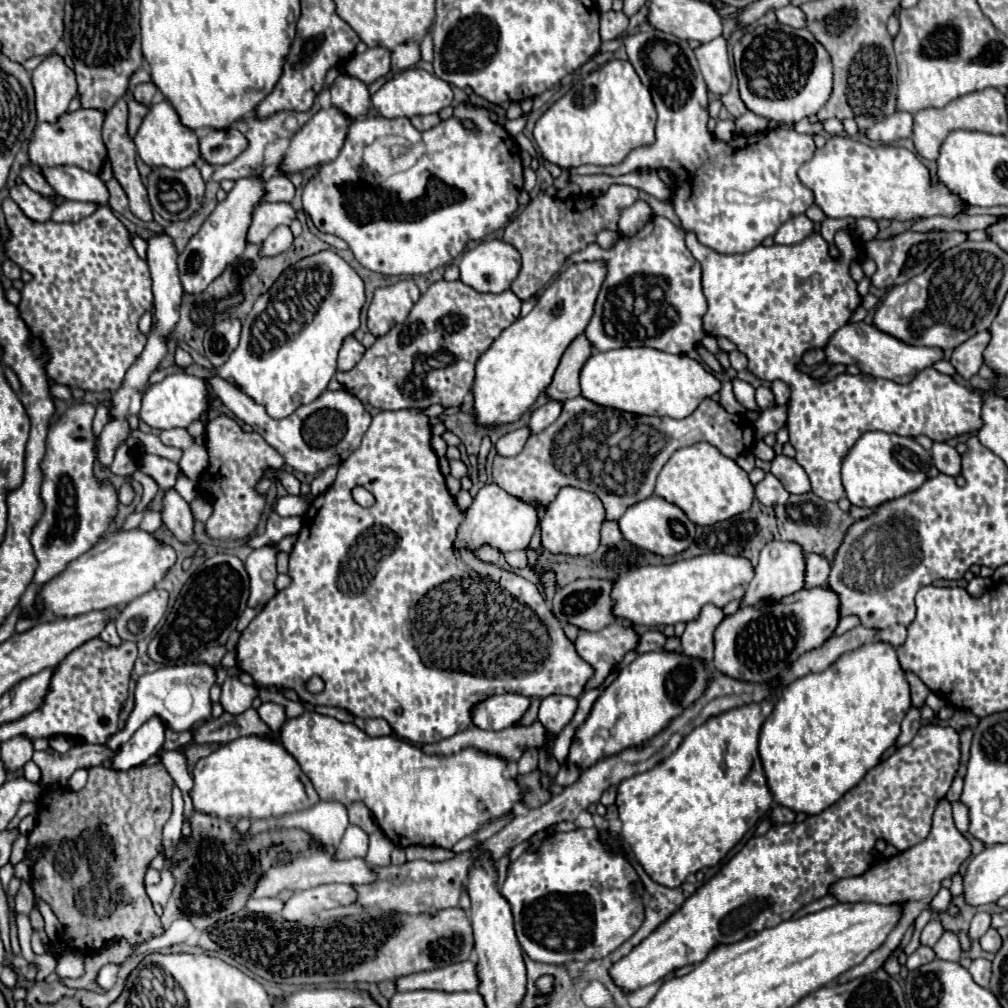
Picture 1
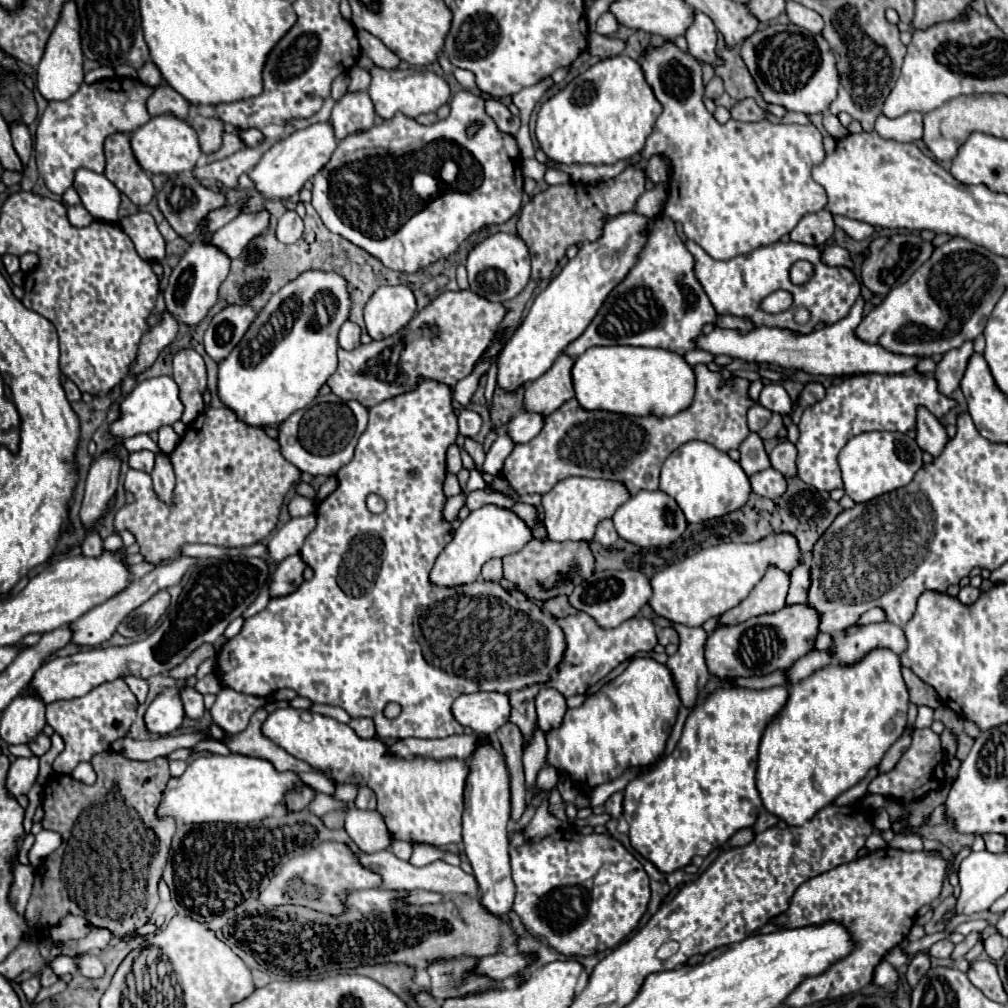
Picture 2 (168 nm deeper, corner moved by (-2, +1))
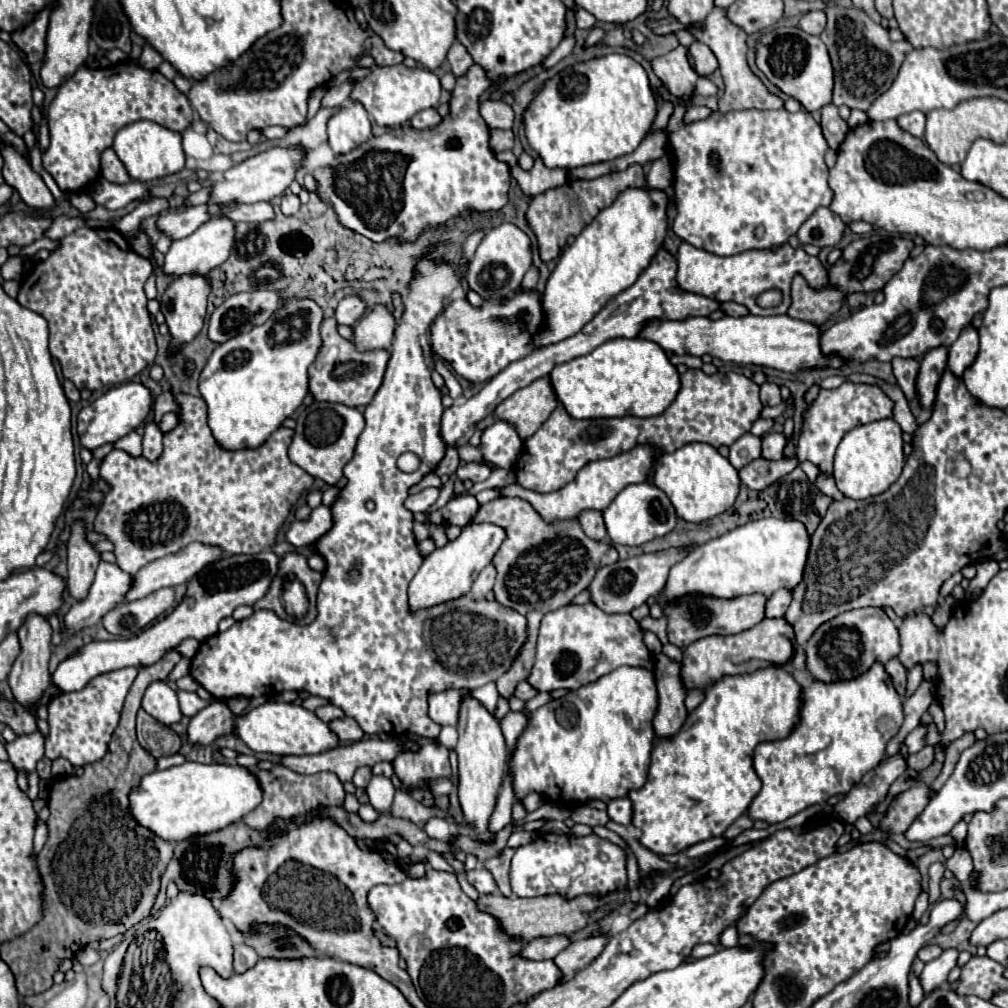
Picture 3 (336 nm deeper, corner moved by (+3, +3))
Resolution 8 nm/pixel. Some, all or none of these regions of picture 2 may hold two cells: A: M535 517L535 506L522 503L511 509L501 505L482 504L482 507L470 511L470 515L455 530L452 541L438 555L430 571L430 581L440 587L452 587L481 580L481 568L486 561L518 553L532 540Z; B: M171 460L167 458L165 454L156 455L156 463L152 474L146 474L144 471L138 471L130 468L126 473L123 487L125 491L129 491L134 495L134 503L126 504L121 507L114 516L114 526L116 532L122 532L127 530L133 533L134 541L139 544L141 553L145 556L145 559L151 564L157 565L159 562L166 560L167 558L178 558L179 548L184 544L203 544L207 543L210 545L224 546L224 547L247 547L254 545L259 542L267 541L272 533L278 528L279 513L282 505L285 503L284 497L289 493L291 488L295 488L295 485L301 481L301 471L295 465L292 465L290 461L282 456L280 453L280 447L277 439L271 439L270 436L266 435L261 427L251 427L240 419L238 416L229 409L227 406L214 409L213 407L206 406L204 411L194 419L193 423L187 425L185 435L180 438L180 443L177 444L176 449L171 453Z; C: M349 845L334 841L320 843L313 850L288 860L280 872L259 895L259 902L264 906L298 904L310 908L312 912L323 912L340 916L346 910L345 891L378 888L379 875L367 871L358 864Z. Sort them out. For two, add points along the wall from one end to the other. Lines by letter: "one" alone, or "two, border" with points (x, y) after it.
A: two, border (510, 509), (521, 518), (531, 529)
B: two, border (171, 460), (175, 478), (171, 505), (167, 505), (154, 493), (152, 481), (147, 476)
C: one

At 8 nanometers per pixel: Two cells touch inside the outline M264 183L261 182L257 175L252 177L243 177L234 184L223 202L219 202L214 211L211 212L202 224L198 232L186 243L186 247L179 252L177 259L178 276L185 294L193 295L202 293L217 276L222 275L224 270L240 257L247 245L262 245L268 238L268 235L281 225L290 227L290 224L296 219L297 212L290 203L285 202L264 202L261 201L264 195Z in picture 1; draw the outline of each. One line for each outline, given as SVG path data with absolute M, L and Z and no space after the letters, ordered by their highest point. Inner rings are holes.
M257 175L238 180L234 188L227 193L225 200L214 207L214 211L208 215L198 232L186 243L184 250L179 252L178 276L185 294L204 292L247 248L247 232L252 211L264 195L264 183Z
M260 201L251 215L247 245L262 245L268 235L281 225L290 227L297 212L290 203Z

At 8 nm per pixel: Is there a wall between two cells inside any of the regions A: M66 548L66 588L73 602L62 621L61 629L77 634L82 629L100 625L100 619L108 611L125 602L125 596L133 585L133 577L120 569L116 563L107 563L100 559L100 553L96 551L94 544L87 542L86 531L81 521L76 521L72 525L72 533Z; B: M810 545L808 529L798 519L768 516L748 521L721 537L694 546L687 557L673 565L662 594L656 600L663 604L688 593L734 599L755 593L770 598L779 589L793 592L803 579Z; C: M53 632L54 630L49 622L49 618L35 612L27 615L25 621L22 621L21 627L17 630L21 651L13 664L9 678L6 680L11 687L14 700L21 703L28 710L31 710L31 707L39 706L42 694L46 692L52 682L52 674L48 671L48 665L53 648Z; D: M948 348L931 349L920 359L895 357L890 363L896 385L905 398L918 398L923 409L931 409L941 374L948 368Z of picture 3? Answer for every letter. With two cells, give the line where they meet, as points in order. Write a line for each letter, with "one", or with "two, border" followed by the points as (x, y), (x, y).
A: two, border (101, 559), (96, 566), (87, 595), (83, 600), (73, 601)
B: one
C: one
D: two, border (920, 360), (914, 381), (918, 397)

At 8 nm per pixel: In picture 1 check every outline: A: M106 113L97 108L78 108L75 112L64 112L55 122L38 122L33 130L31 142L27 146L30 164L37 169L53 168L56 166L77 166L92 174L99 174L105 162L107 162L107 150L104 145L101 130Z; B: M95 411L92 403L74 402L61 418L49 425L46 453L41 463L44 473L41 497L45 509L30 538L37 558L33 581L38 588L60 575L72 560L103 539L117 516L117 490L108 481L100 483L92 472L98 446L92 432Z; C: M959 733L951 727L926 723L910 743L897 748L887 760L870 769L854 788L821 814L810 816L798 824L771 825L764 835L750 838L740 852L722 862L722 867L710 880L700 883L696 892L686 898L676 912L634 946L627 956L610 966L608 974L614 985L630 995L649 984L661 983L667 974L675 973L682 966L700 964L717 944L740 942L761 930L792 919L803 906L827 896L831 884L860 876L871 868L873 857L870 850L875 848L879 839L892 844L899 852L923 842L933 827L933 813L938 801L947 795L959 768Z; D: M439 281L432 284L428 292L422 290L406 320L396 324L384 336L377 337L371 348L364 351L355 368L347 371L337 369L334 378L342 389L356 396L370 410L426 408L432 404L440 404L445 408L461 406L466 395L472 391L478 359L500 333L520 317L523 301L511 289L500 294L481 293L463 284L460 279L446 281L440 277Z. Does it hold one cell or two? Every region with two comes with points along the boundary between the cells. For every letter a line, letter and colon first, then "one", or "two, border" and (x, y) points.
A: one
B: one
C: one
D: one

